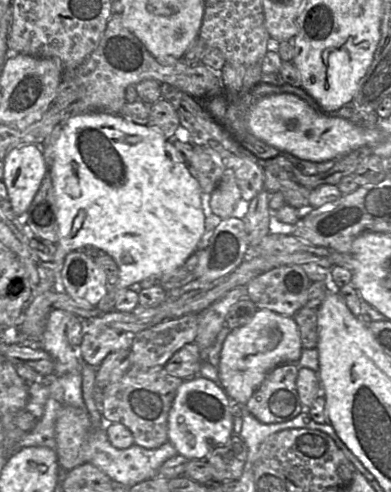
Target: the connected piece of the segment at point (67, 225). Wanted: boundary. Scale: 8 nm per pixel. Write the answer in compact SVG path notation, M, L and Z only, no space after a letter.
M88 111L68 119L61 123L61 131L54 141L48 141L42 146L54 186L55 201L57 206L57 221L59 226L59 240L56 243L56 253L51 263L39 263L40 282L33 287L29 304L23 308L23 321L18 327L18 332L29 339L39 339L46 327L46 322L52 306L48 300L48 294L53 292L65 292L61 276L65 257L74 250L81 250L85 246L94 246L110 255L119 268L119 281L116 288L129 288L154 276L162 276L181 267L187 259L196 251L199 241L205 232L205 214L202 208L202 191L196 178L191 174L184 159L176 150L172 142L160 131L146 125L136 124L120 113L104 111Z

